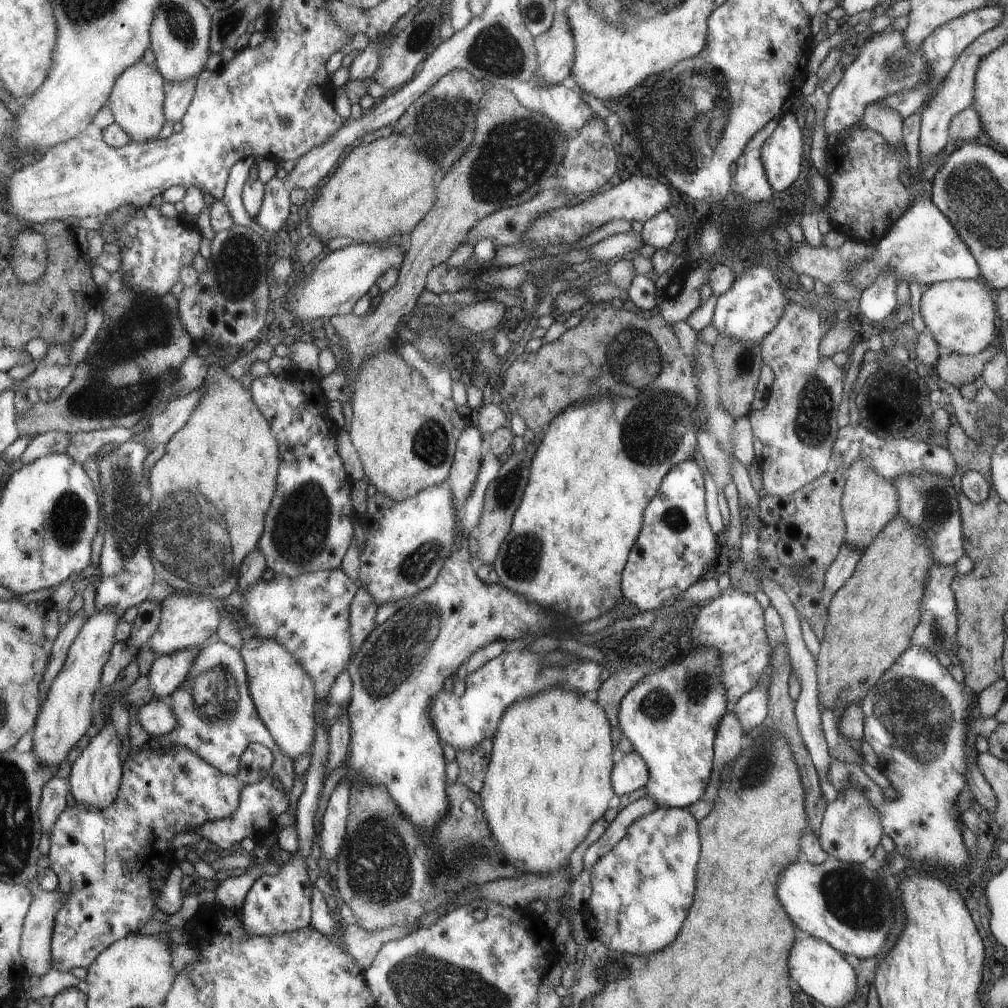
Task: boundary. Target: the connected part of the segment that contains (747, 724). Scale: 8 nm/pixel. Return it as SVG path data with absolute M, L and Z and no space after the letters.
M757 683L735 702L731 712L737 716L744 735L754 731L767 717L767 696L768 684Z

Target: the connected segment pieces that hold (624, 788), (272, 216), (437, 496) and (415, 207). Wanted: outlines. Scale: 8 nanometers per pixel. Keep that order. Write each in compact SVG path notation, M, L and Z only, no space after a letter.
M635 751L624 753L621 760L615 764L610 776L616 798L645 786L647 779L647 766L643 762L642 756Z
M275 175L263 186L263 200L254 221L261 226L265 234L274 238L290 212L288 190L284 187L283 181Z
M447 481L424 488L399 502L393 502L381 492L375 492L366 500L361 525L367 532L363 551L358 556L356 581L371 596L375 606L410 599L429 587L454 551L456 511L454 492Z
M392 131L389 136L377 138L368 144L354 146L339 167L317 193L317 198L307 211L311 234L327 243L332 238L349 238L353 243L383 241L393 234L409 234L411 229L434 206L439 164L417 148L409 136Z

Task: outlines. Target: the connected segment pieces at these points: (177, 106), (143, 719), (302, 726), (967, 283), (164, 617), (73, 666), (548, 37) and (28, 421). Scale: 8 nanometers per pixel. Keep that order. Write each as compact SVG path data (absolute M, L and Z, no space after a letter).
M197 76L187 78L183 82L166 82L165 84L165 122L177 122L186 114L191 102Z
M155 698L137 709L137 722L149 737L167 734L179 726L178 717L167 700Z
M252 636L239 652L246 667L245 674L249 677L250 697L258 716L283 756L291 761L297 760L297 756L303 756L303 752L309 751L314 744L314 681L281 641Z
M953 279L924 287L919 312L925 329L931 332L933 340L939 344L942 351L959 355L975 354L982 351L985 344L991 340L995 308L987 288L981 286L977 279Z
M166 594L160 601L161 612L157 630L147 640L145 645L156 656L171 654L183 648L199 647L206 643L207 638L215 632L219 624L219 612L211 604L209 598L197 598L197 595L185 596L179 594Z
M107 607L91 612L87 624L69 650L67 662L61 674L55 678L47 700L42 702L38 722L31 732L32 751L48 767L58 767L67 760L71 748L88 734L89 726L93 724L91 709L95 702L95 692L101 686L104 668L117 642L115 634L121 618L115 608Z
M554 12L551 26L533 37L537 78L543 84L559 84L573 62L573 36L563 12Z
M127 284L117 292L109 292L102 301L105 310L105 322L91 344L85 360L82 360L75 370L75 378L67 388L62 389L58 399L47 402L37 402L27 414L17 412L17 426L22 436L32 440L36 436L49 431L69 433L87 432L88 430L103 430L121 426L131 429L141 417L153 413L155 406L165 398L170 398L173 382L177 382L177 371L186 356L192 352L191 336L183 328L182 317L178 311L178 297L171 292L163 296L155 296L149 292L142 293L137 288Z

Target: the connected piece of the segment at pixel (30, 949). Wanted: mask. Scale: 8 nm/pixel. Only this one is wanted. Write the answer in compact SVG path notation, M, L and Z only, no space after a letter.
M37 879L28 887L33 894L33 904L29 914L26 916L26 923L22 934L22 957L26 961L28 979L38 979L53 968L51 942L53 938L55 918L61 910L61 906L67 901L66 894L59 888L47 892L40 888Z

